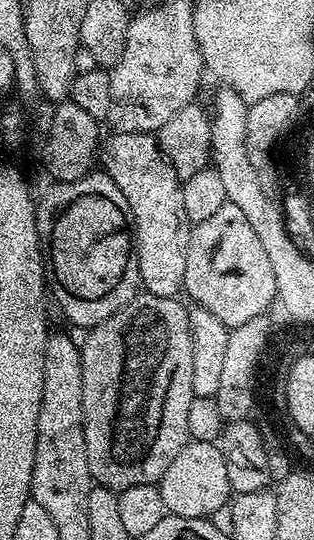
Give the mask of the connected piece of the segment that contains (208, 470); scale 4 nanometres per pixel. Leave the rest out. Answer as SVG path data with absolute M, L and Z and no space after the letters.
M189 441L182 453L170 461L170 469L166 469L158 486L165 512L187 519L208 519L215 511L225 507L233 494L230 477L226 477L226 461L216 443Z

